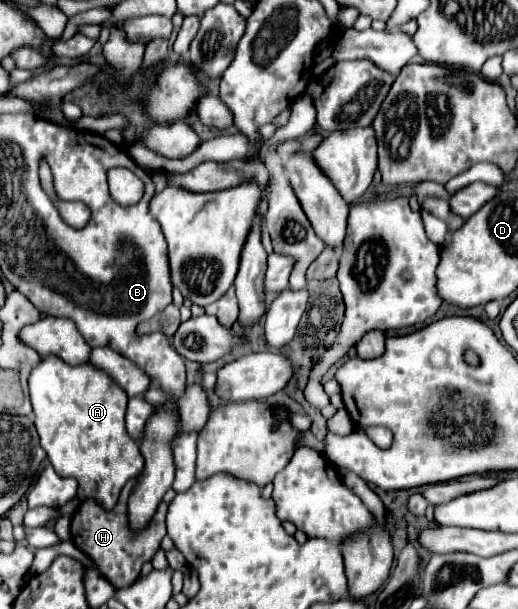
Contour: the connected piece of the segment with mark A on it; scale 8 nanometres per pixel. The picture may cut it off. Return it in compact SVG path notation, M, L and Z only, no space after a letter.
M42 356L40 362L30 370L28 376L30 400L34 406L34 424L40 434L40 444L48 452L48 458L62 478L78 480L78 500L94 498L106 510L114 508L120 496L120 490L130 478L136 478L144 468L144 458L138 444L126 434L124 412L128 404L126 392L100 368L90 362L80 366L70 366L58 356Z

